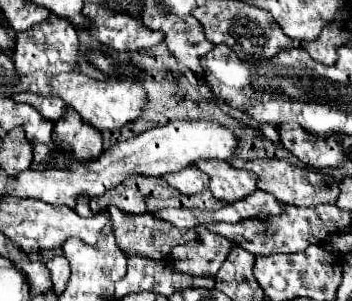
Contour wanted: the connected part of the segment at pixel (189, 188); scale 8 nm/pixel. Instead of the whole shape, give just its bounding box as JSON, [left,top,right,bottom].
[163,166,209,194]

